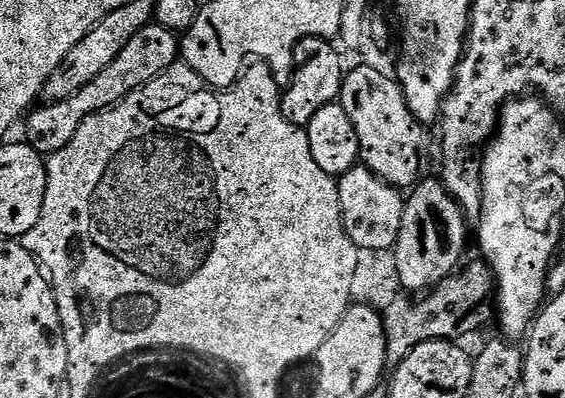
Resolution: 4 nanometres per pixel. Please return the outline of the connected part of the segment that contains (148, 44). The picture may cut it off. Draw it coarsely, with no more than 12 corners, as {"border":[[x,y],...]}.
{"border":[[145,26],[77,95],[32,108],[26,144],[61,151],[85,119],[118,105],[180,57]]}

